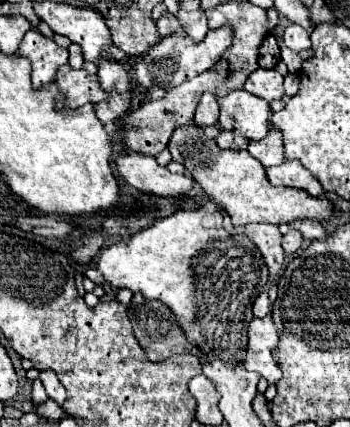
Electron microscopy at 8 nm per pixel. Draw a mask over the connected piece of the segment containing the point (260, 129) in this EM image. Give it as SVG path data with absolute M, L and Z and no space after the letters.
M245 89L221 97L219 111L219 127L247 139L263 139L271 127L269 103L247 93Z

